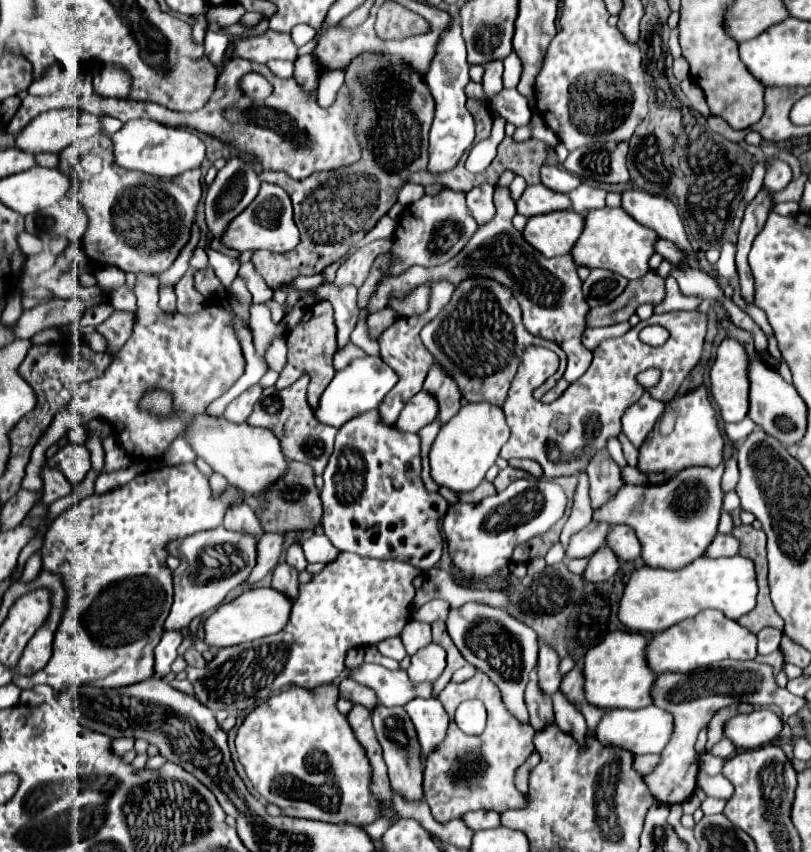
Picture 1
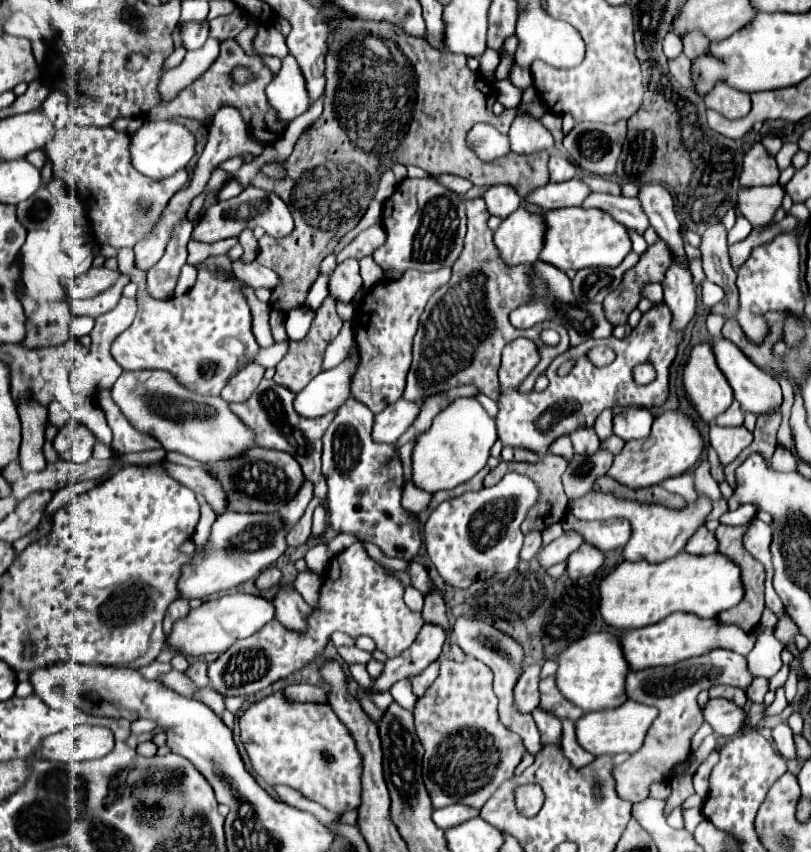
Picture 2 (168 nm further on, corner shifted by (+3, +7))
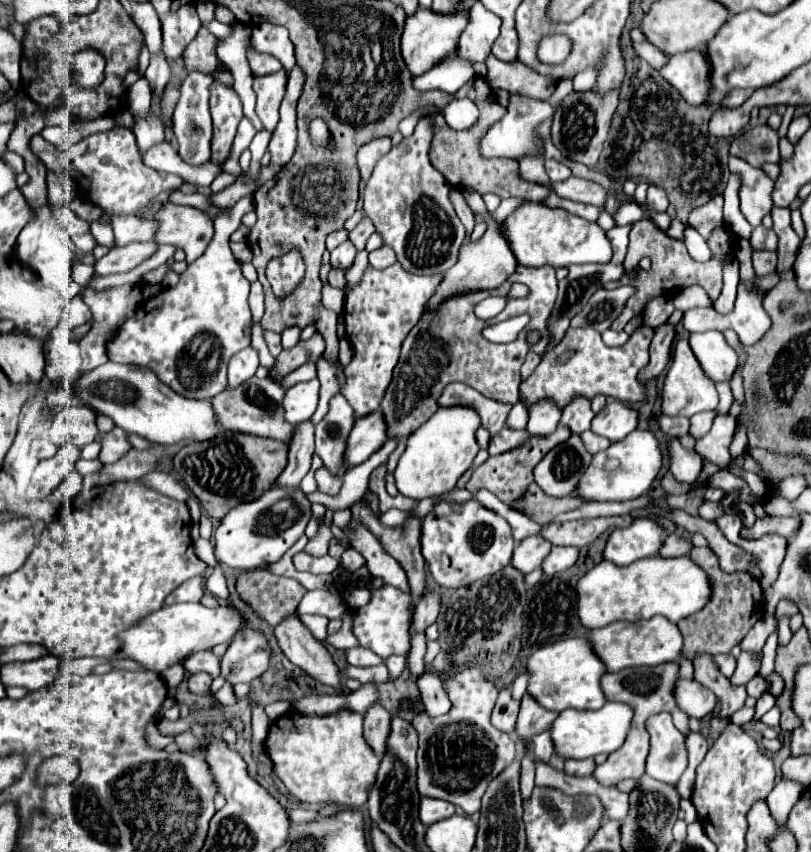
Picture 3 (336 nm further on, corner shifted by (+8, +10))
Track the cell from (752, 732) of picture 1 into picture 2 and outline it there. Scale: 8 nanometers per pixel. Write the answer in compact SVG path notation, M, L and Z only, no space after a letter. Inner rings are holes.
M709 699L703 707L703 719L713 727L717 735L729 737L741 731L745 713L729 699Z

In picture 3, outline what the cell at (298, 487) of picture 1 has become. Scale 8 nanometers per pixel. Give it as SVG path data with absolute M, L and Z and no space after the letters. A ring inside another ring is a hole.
M220 432L210 442L194 442L174 456L174 472L192 488L208 516L222 520L230 508L260 498L286 466L286 444L270 438L256 438L240 432Z

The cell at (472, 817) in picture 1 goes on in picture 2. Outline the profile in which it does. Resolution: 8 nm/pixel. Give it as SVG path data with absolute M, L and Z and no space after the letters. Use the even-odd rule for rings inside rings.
M449 805L449 807L441 807L441 809L435 809L433 811L433 823L441 829L449 829L449 827L455 827L467 819L473 819L477 817L479 811L473 809L473 807L467 807L467 805Z

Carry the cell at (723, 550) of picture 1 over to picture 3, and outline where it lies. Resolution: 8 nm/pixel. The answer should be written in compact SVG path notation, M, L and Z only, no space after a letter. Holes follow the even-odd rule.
M668 534L664 544L662 544L662 550L660 550L660 556L666 556L666 558L672 558L672 556L688 556L688 552L692 550L692 542L682 538L680 534Z

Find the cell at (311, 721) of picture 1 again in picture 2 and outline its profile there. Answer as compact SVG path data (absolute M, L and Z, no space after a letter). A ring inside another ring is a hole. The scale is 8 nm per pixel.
M277 691L251 705L239 721L241 743L253 769L271 785L289 785L309 801L341 815L361 803L361 753L329 705L289 703Z

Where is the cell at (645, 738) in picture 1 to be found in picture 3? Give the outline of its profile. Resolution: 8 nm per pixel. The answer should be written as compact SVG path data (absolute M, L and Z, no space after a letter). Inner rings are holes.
M606 702L600 710L562 710L560 716L550 726L554 746L564 758L576 760L590 758L596 754L612 754L624 744L632 716L634 716L632 706L624 702Z

